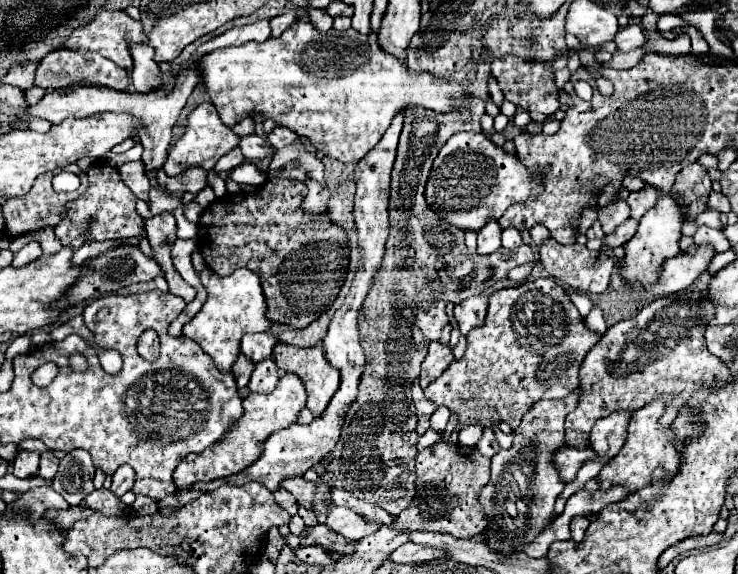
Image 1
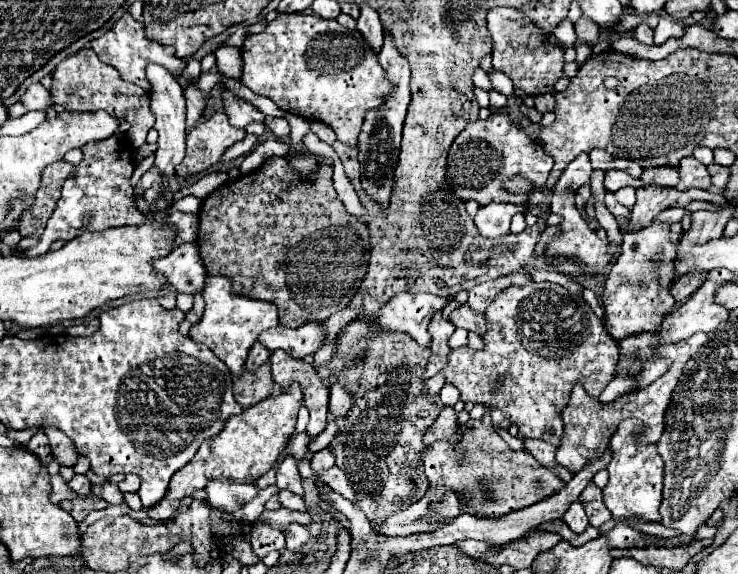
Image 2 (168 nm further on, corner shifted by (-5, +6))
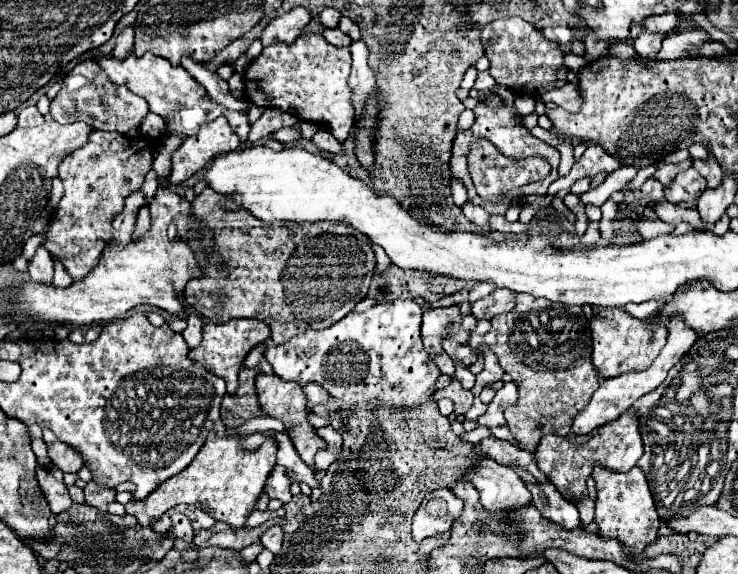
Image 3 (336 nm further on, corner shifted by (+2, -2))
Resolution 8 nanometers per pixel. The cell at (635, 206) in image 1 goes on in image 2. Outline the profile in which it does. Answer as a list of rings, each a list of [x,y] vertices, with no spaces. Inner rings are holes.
[[[653,167],[645,169],[641,175],[643,183],[657,183],[657,185],[669,185],[675,187],[679,183],[679,169],[677,167]]]

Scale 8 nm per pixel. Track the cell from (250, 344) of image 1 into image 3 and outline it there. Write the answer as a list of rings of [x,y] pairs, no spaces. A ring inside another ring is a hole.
[[[412,299],[378,303],[364,313],[348,313],[332,327],[320,331],[308,329],[292,337],[288,343],[274,345],[268,341],[264,343],[264,357],[274,367],[274,373],[278,373],[282,379],[288,381],[294,379],[300,385],[306,385],[308,381],[318,381],[322,387],[326,387],[330,395],[342,399],[348,407],[360,407],[362,403],[378,403],[378,401],[384,405],[412,407],[416,403],[422,403],[426,397],[434,393],[436,389],[434,383],[440,377],[436,363],[422,347],[422,339],[420,339],[422,313],[424,307]]]

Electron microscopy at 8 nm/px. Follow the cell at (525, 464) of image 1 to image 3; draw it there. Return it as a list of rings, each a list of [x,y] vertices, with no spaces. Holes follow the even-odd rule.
[[[478,425],[474,431],[466,431],[464,435],[462,435],[462,441],[468,441],[468,443],[474,443],[474,445],[478,445],[484,437],[490,437],[492,433],[490,433],[490,429],[488,427],[482,427],[482,425]]]

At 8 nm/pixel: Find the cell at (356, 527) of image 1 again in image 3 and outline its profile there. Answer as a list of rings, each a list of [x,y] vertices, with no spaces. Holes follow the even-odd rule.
[[[436,489],[426,493],[412,523],[414,541],[450,531],[450,525],[460,515],[460,509],[462,503],[450,493],[450,489]]]

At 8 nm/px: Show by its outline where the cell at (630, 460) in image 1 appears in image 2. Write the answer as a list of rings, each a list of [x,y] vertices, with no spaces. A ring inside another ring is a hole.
[[[625,419],[617,433],[611,437],[611,463],[607,465],[609,483],[603,487],[603,501],[613,517],[637,517],[641,521],[657,521],[663,487],[663,459],[657,453],[657,445],[641,447],[637,437],[643,429],[639,419]]]

